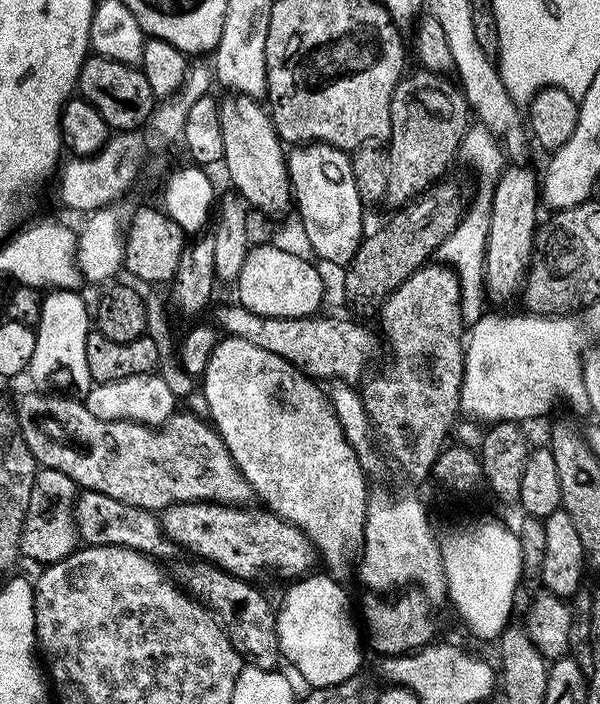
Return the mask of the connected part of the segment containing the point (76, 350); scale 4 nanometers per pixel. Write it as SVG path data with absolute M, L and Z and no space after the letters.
M52 290L40 301L40 321L36 329L34 358L28 372L44 394L67 394L72 398L84 398L92 387L88 376L90 366L82 364L82 350L88 341L90 331L90 308L84 305L79 291Z

